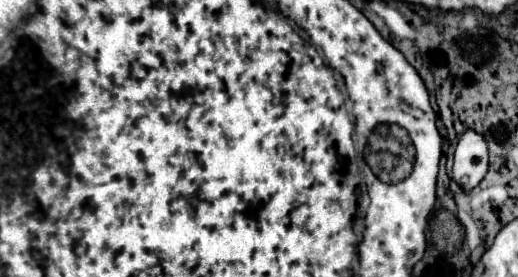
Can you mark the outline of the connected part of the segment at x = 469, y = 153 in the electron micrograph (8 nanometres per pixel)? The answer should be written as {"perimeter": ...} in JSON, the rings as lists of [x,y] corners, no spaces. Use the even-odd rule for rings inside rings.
{"perimeter":[[[466,131],[454,155],[454,181],[464,189],[474,189],[488,171],[488,145],[476,131]]]}

